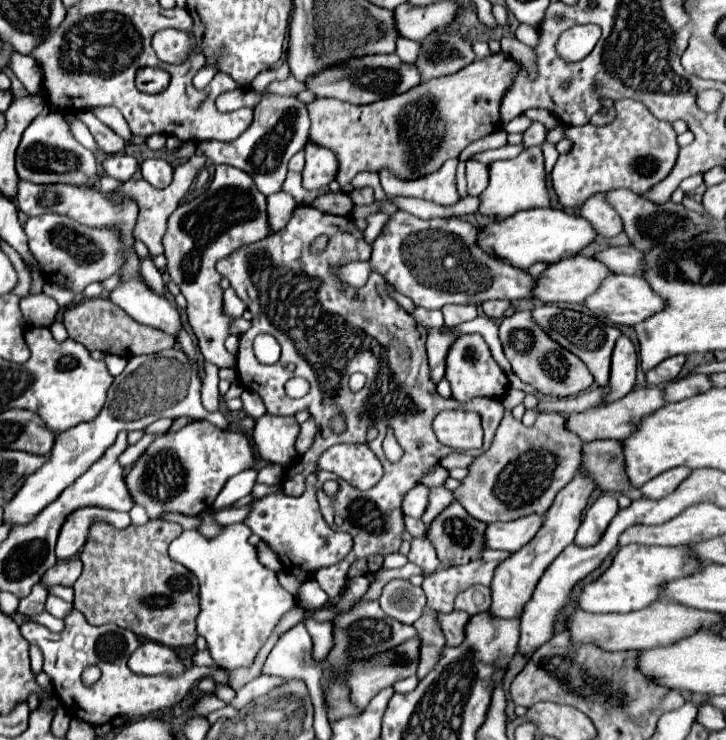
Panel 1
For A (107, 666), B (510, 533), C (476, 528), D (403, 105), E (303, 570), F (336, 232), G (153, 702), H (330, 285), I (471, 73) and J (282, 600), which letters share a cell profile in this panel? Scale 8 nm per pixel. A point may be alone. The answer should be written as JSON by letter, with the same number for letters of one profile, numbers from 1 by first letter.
{"A":1,"B":2,"C":3,"D":4,"E":5,"F":6,"G":1,"H":6,"I":4,"J":7}

